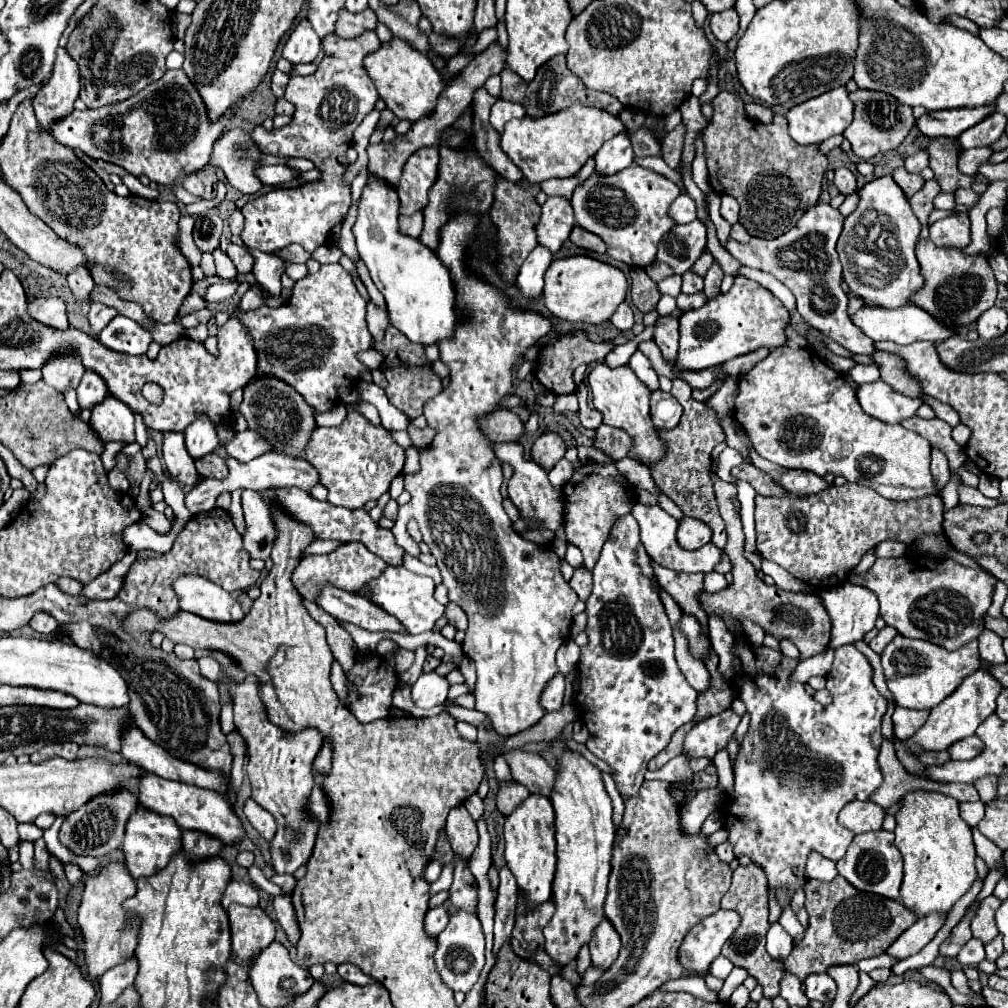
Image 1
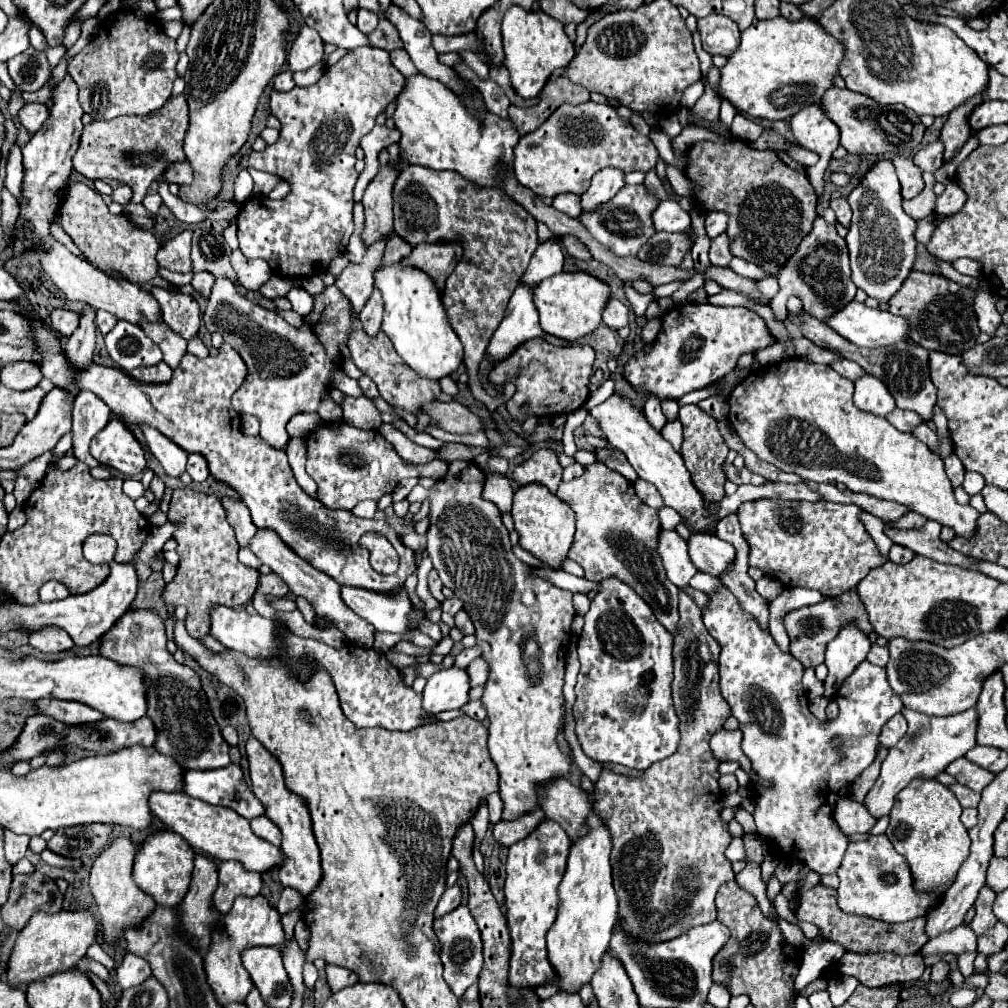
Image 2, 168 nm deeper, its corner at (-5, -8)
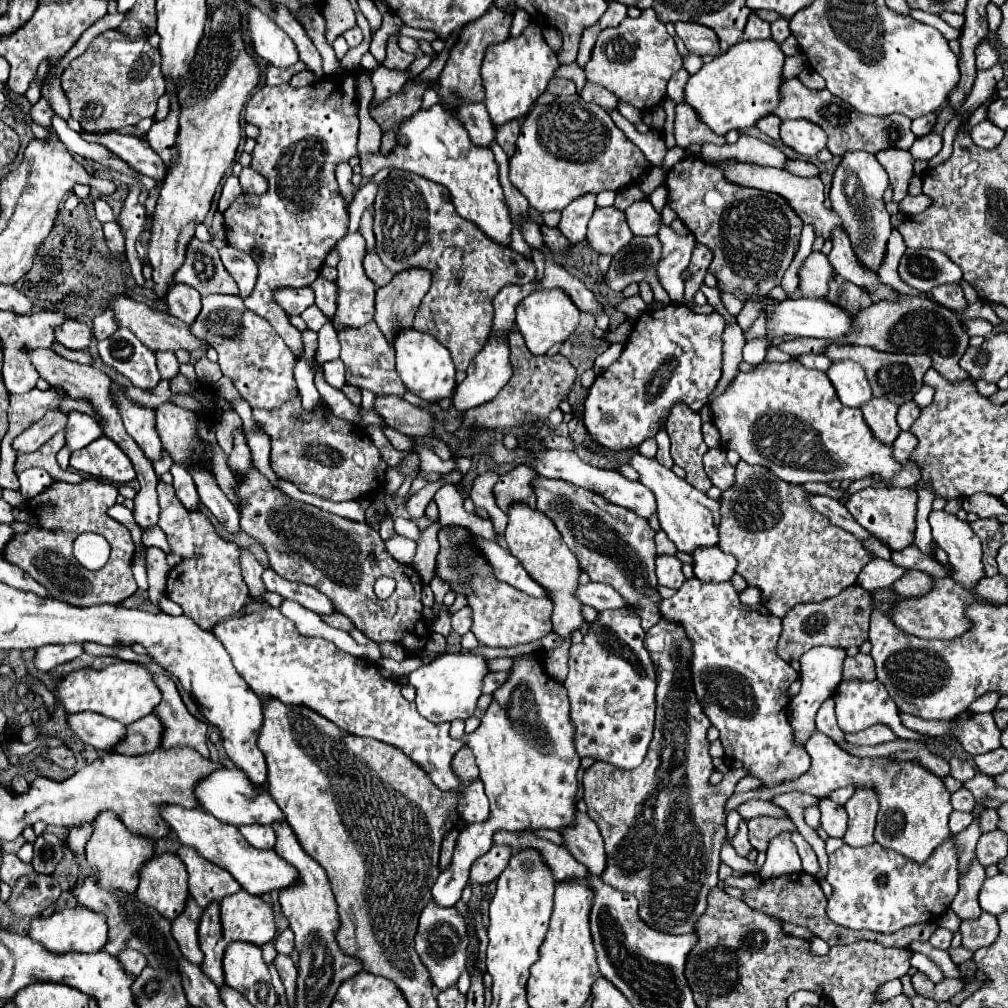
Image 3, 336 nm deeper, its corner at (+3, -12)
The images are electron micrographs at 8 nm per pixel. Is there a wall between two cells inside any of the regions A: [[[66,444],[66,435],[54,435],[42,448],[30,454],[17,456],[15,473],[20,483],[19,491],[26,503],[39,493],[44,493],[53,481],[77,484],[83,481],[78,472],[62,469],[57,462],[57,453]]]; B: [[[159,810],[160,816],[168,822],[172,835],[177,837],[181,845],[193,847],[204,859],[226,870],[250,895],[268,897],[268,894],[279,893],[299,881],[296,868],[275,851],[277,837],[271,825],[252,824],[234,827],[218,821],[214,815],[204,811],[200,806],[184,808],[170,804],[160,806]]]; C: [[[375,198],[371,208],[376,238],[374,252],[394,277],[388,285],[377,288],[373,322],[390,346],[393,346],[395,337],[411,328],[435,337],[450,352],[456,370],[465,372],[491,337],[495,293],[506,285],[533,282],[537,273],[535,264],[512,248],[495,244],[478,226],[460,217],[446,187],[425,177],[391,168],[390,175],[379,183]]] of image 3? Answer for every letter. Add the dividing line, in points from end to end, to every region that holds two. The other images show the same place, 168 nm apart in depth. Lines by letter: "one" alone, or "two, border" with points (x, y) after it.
A: two, border (18, 474), (23, 469), (40, 467), (53, 480)
B: two, border (239, 828), (239, 833), (255, 848), (274, 850)
C: two, border (394, 276), (411, 268), (424, 268), (430, 274), (429, 288), (414, 314), (412, 327)

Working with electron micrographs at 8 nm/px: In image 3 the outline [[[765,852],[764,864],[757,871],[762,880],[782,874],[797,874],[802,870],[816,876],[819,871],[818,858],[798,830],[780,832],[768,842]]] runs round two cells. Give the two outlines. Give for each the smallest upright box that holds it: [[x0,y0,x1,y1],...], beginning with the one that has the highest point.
[[791,830,819,876],[757,832,801,880]]

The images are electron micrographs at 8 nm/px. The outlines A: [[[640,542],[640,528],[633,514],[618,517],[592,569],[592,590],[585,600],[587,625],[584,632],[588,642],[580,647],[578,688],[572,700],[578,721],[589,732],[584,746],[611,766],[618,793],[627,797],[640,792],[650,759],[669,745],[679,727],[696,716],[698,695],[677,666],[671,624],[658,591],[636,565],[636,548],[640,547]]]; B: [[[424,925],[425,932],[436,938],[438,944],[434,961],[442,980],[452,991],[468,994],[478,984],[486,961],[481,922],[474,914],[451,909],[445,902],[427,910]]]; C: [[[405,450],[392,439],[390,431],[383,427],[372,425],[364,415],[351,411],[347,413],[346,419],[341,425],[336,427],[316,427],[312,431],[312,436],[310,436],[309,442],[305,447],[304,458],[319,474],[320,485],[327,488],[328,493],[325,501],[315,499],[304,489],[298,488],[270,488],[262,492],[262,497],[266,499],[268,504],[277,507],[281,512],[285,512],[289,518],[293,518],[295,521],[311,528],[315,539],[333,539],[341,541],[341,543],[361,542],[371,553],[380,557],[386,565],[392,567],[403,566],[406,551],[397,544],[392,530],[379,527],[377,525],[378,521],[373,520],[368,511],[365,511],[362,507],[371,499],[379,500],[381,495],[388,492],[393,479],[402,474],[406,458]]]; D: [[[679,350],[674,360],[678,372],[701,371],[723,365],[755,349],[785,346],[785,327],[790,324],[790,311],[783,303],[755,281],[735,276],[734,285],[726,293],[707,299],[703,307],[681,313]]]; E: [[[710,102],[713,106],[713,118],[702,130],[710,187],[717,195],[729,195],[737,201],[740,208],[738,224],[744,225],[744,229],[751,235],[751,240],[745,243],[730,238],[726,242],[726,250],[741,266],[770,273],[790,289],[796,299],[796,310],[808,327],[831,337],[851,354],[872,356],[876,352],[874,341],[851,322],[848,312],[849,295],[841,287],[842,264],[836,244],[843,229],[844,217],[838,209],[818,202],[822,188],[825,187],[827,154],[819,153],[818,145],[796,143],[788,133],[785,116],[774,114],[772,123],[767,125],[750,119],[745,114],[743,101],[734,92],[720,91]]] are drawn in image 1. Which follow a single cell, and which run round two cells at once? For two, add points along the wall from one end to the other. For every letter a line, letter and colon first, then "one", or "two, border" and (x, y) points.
A: one
B: two, border (451, 909), (448, 921), (437, 937)
C: two, border (326, 500), (337, 506), (362, 508)
D: one
E: two, border (818, 202), (811, 206), (793, 226), (776, 237), (751, 238)

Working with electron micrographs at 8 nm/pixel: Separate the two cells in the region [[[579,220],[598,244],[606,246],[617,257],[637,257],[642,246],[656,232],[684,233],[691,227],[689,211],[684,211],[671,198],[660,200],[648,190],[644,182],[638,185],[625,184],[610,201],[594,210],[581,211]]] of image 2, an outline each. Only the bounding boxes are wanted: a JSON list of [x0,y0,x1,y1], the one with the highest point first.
[[579,182,660,257],[653,198,691,233]]

